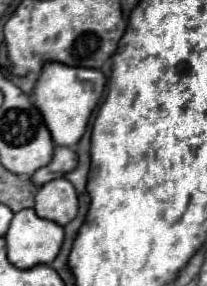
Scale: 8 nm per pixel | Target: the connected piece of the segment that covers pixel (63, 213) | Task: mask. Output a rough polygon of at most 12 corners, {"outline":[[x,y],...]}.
{"outline":[[54,179],[36,193],[36,213],[58,225],[78,213],[70,181]]}

